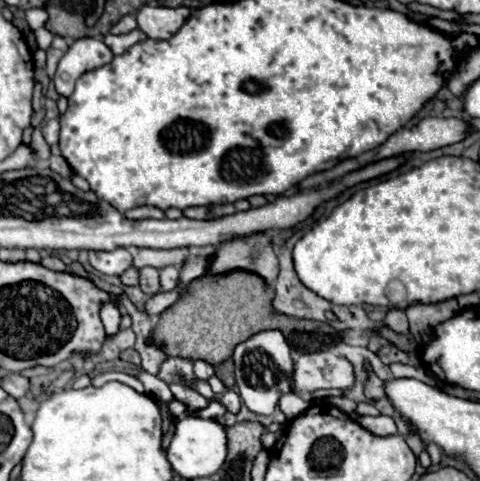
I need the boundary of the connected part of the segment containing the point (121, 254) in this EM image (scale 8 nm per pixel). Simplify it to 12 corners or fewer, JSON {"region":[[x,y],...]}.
{"region":[[124,247],[90,251],[88,261],[104,275],[122,275],[132,267]]}

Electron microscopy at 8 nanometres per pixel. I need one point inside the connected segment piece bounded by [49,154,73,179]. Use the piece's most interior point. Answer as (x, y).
(58, 164)

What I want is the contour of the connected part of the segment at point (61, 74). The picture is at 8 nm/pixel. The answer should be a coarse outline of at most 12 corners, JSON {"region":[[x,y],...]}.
{"region":[[100,39],[74,41],[58,63],[56,91],[70,97],[80,75],[110,63]]}

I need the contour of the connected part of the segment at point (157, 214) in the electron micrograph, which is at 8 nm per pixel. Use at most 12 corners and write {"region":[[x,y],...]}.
{"region":[[134,207],[124,213],[128,219],[164,219],[158,207]]}

